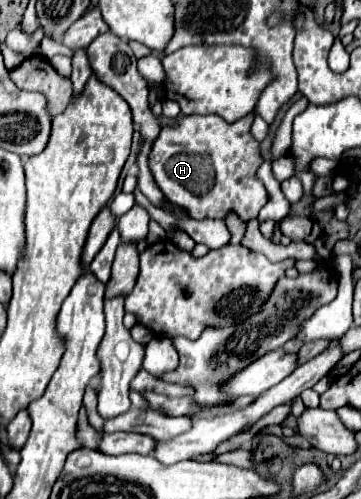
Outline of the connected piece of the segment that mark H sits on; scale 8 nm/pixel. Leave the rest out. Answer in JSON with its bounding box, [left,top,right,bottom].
[149,114,267,224]

